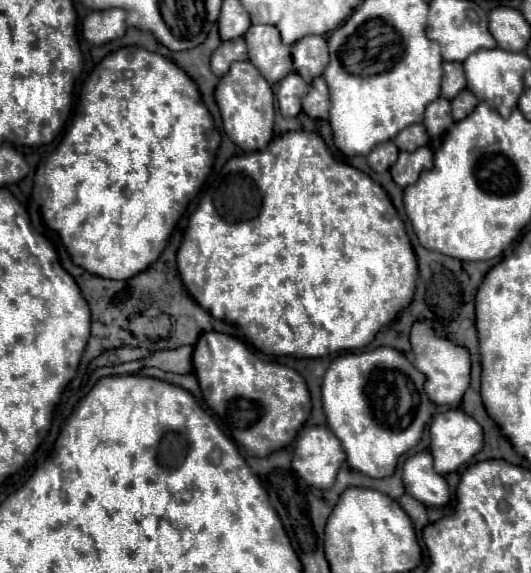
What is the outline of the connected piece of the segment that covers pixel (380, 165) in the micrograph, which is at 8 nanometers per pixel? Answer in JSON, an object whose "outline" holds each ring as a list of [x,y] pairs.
{"outline":[[[385,141],[385,143],[379,143],[369,155],[367,155],[367,161],[369,161],[369,167],[373,171],[379,171],[379,173],[385,173],[395,161],[397,161],[397,155],[399,155],[399,149],[395,147],[393,141]]]}

